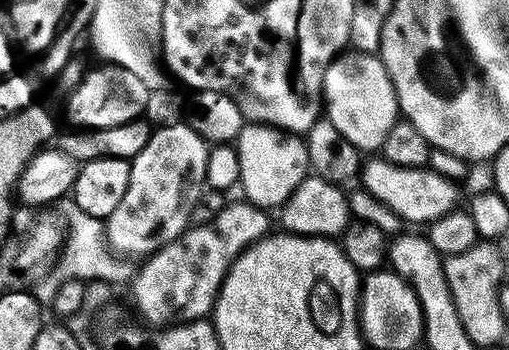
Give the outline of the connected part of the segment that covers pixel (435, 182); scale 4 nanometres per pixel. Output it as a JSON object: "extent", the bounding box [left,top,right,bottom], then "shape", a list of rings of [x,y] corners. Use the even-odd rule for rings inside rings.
{"extent":[360,159,459,223],"shape":[[[385,159],[367,160],[360,169],[361,188],[375,197],[380,203],[387,205],[403,222],[423,221],[429,223],[440,219],[445,213],[455,212],[458,201],[459,186],[441,177],[429,167],[409,169],[394,165]]]}

